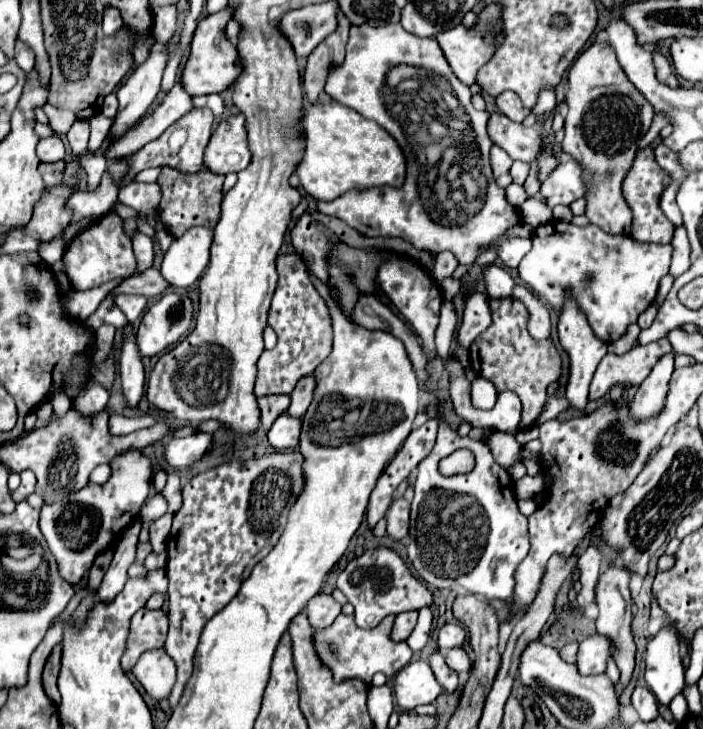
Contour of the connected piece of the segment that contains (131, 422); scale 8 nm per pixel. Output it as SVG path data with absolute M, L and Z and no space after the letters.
M111 414L109 432L115 434L115 436L131 434L135 430L149 428L151 424L155 424L155 418L151 418L151 416L119 416L119 414Z

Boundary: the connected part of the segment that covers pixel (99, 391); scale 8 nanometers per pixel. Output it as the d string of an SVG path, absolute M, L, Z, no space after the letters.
M89 386L73 398L73 410L77 410L85 418L91 418L105 410L109 397L110 392L103 390L101 386Z

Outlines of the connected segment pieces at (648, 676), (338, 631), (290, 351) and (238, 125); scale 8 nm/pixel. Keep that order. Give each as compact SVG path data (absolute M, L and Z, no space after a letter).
M669 622L647 644L645 652L645 682L661 704L669 704L685 684L685 668L679 652L679 632L675 622Z
M415 610L401 612L397 616L387 616L387 618L383 618L383 622L379 626L365 628L365 630L355 624L353 616L339 614L337 620L329 628L315 630L315 650L317 650L319 658L323 660L323 664L331 668L335 682L343 682L349 678L361 678L369 684L375 672L383 672L387 678L393 678L413 656L413 652L407 644L395 644L395 642L405 642L409 638L409 634L413 632L415 624L417 624Z
M297 252L279 254L277 274L279 280L267 316L267 324L277 332L277 346L273 350L265 350L259 358L259 372L253 390L257 398L267 394L291 394L295 384L301 378L313 374L313 370L329 356L333 346L333 330L327 304L311 284L303 258Z
M241 114L221 120L207 144L205 164L215 174L239 172L251 162L245 118Z

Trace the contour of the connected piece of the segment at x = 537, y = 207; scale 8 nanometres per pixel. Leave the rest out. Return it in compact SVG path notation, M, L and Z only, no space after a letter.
M527 198L519 206L519 212L521 212L523 222L527 222L529 226L541 226L553 220L551 208L547 208L547 204L543 204L541 198Z

